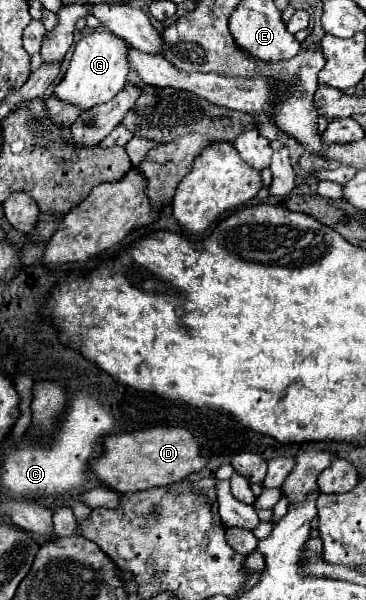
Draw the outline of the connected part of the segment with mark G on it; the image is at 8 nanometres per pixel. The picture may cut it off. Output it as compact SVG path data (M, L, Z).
M97 29L95 33L85 35L75 47L63 81L55 87L55 97L79 105L81 109L91 109L93 105L113 99L127 81L129 57L125 57L125 53L129 53L129 43L121 41L115 33Z

